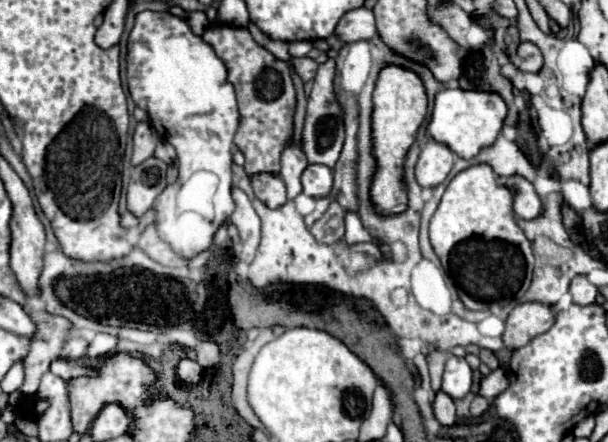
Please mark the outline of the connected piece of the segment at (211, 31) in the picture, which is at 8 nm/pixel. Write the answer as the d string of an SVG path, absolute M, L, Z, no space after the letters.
M212 24L202 38L214 48L216 56L228 68L228 80L236 88L240 124L234 136L234 144L246 156L246 172L272 172L278 174L280 154L286 142L292 138L292 118L296 108L296 92L286 62L278 60L266 48L262 48L246 28L232 28L224 24Z

